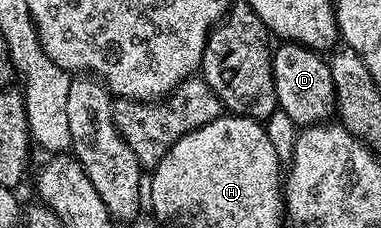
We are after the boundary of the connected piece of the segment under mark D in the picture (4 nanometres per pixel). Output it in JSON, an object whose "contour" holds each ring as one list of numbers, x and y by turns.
{"contour":[[284,42,272,52,271,70,278,108,285,111,295,125,306,127,326,122,336,112,335,88,330,64,316,50]]}

